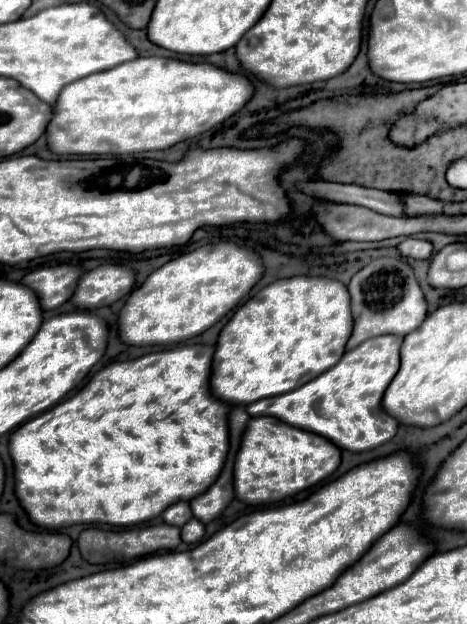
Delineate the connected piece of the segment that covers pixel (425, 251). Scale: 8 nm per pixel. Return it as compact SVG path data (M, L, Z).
M408 237L406 241L398 243L396 249L400 255L412 257L412 259L430 259L432 257L432 245L428 241L414 239L414 237Z

